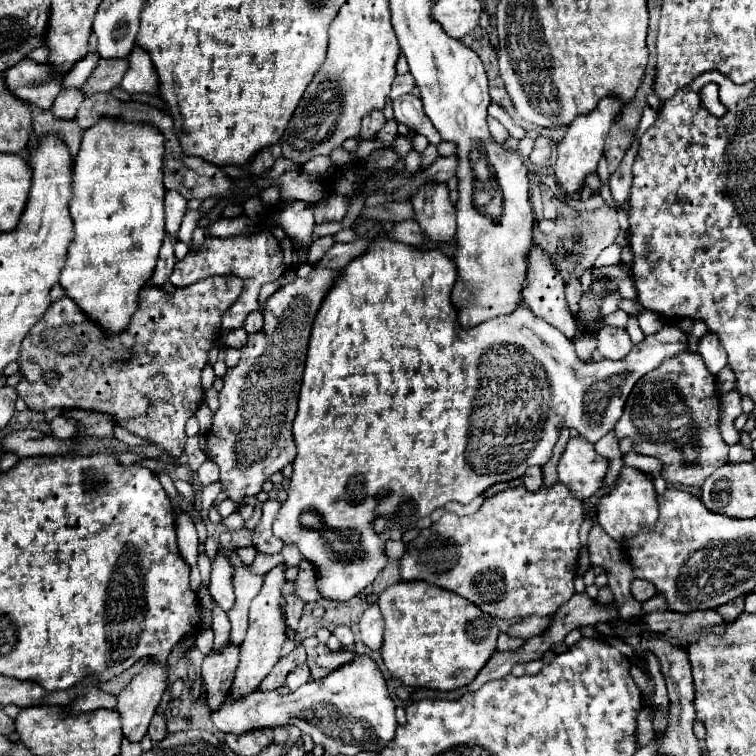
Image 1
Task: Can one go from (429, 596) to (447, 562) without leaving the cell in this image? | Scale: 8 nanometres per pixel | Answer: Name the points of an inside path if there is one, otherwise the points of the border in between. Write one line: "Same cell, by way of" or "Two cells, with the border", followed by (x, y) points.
Two cells, with the border (401, 581), (423, 580), (423, 583), (446, 588), (447, 591), (455, 592), (455, 595), (460, 595), (463, 599), (469, 600), (483, 612)

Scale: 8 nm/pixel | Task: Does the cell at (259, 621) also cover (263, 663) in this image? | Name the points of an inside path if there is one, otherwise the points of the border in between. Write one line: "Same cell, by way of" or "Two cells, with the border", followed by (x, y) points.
Same cell, by way of (270, 656)

